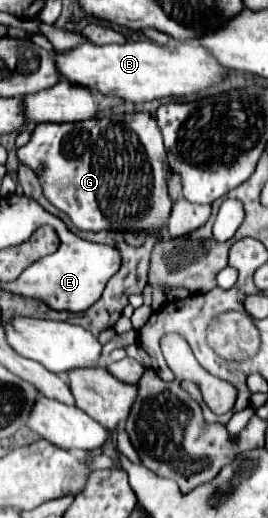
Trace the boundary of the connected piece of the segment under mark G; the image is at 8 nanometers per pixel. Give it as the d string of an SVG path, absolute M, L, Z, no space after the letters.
M149 112L111 114L111 116L89 118L89 120L81 120L81 122L65 122L65 124L37 124L37 128L31 134L29 144L19 148L17 156L19 156L19 162L27 164L33 172L37 172L47 200L53 206L57 206L61 212L65 212L71 218L71 222L81 230L93 230L93 232L99 232L103 228L105 230L161 230L161 228L167 226L167 218L169 218L169 212L171 212L171 198L167 194L167 178L171 176L171 168L167 164L167 152L165 152L165 146L163 146L159 126Z

